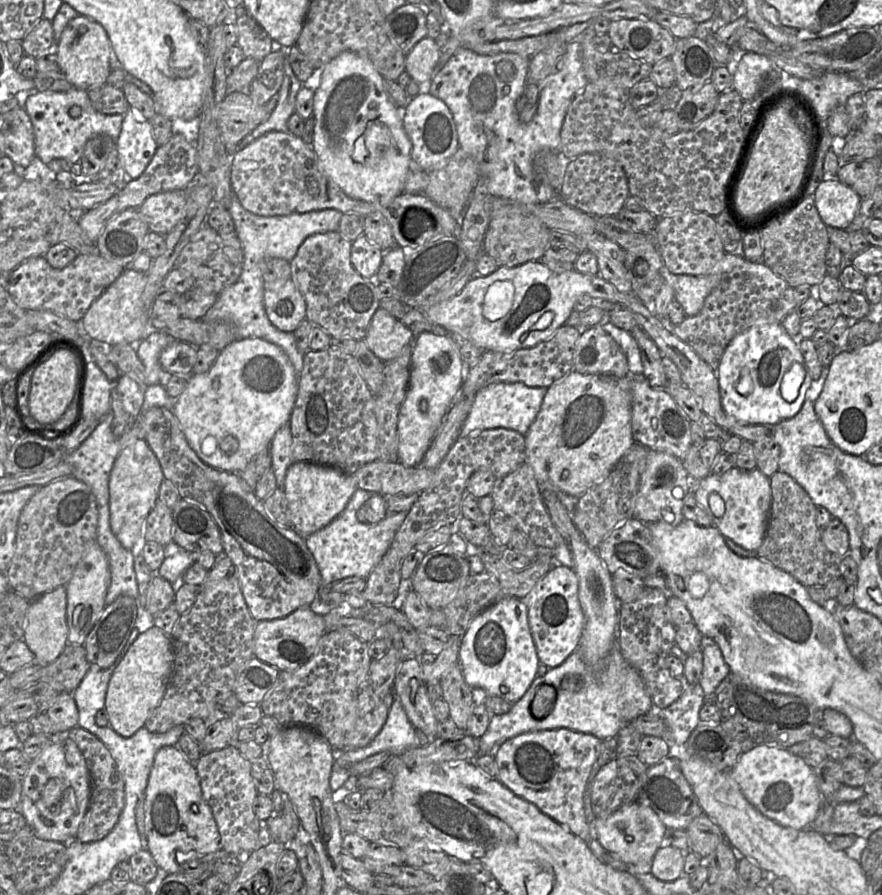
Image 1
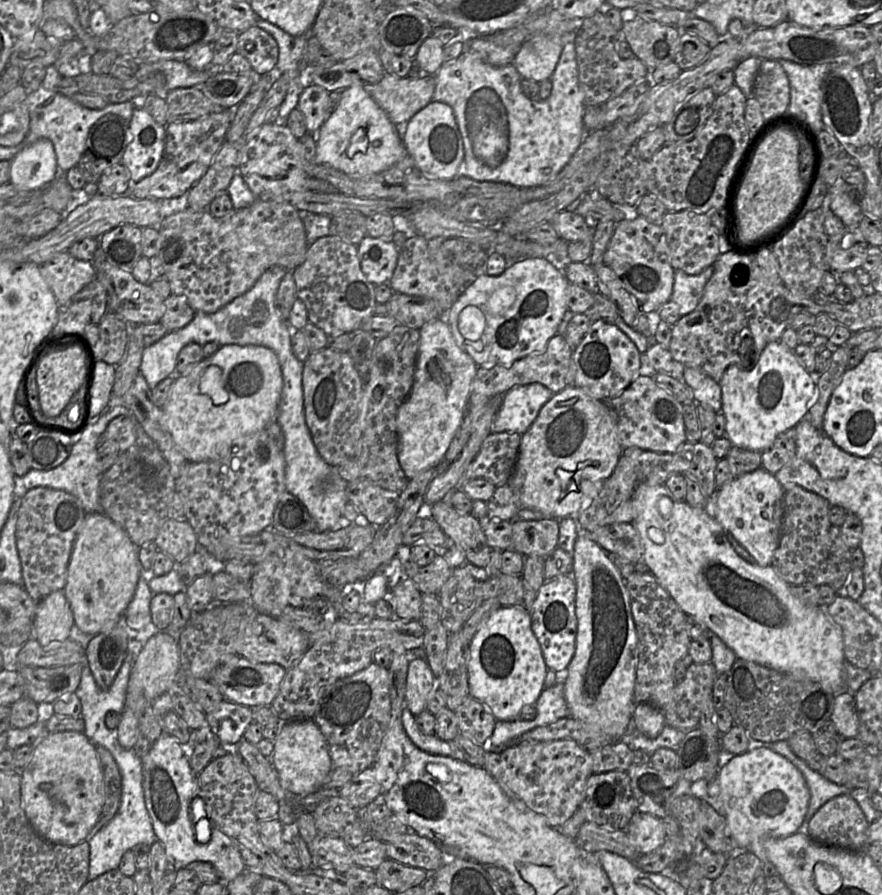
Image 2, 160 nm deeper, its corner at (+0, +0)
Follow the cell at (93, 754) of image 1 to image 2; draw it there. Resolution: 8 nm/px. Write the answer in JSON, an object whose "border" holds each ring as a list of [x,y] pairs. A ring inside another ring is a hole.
{"border":[[[103,746],[95,747],[103,773],[104,804],[90,835],[95,835],[117,813],[122,795],[121,774],[112,754]]]}

